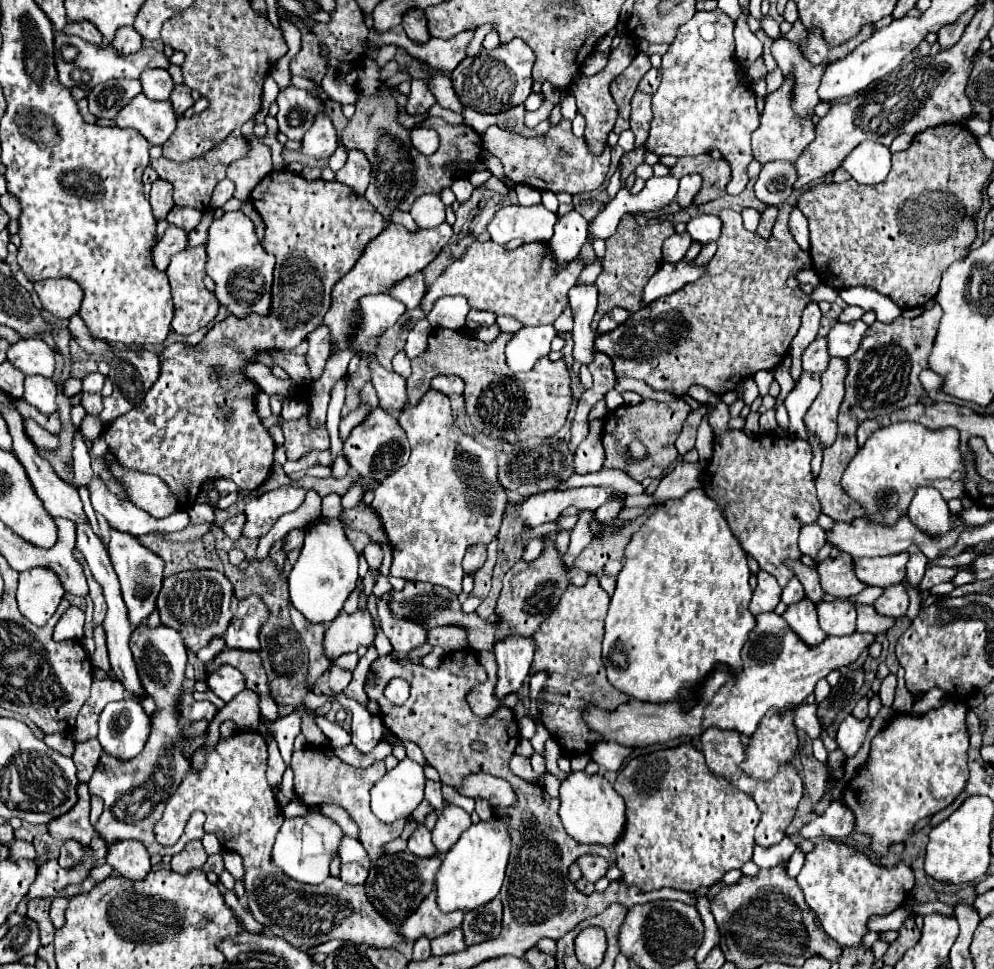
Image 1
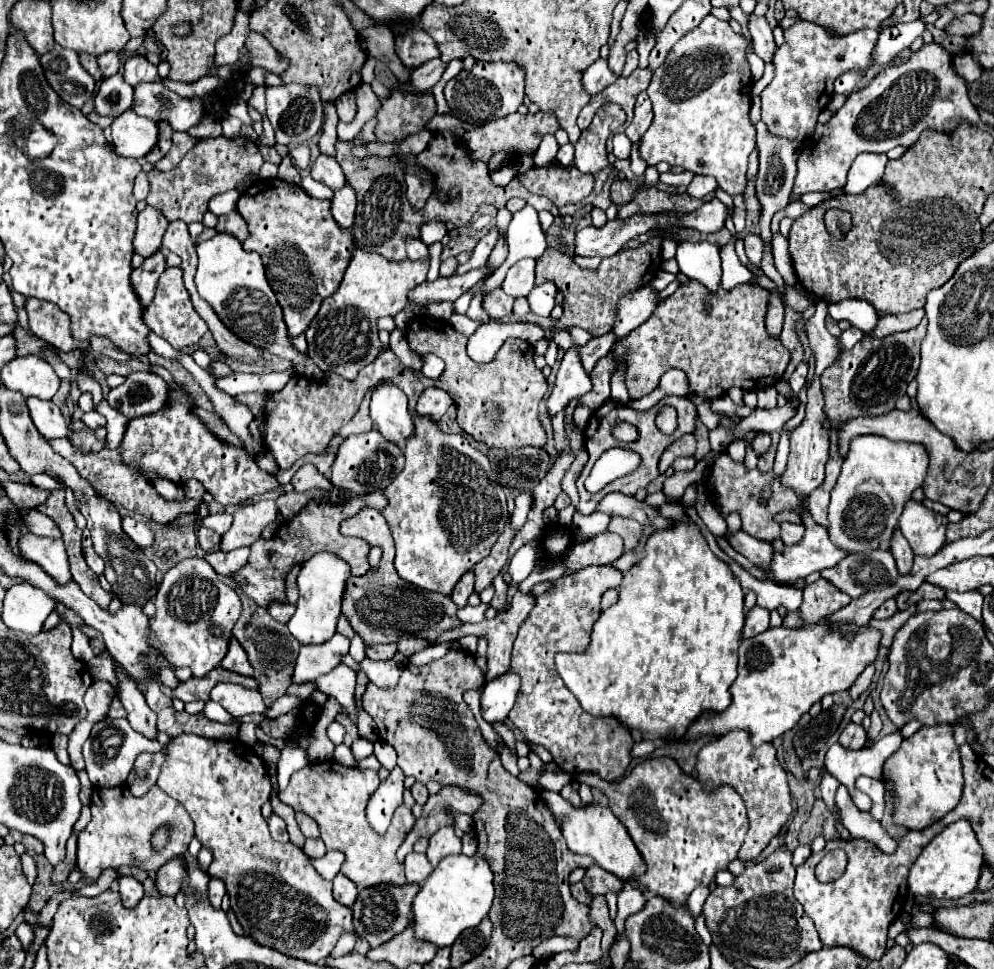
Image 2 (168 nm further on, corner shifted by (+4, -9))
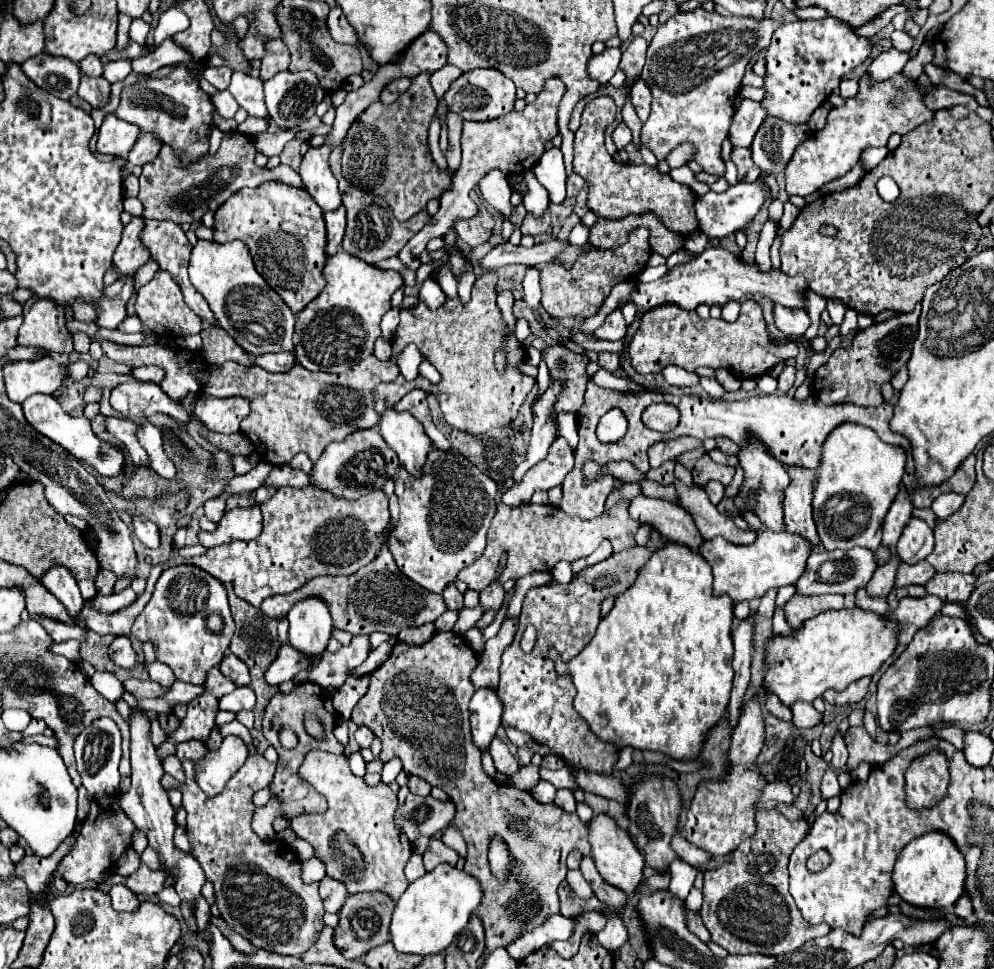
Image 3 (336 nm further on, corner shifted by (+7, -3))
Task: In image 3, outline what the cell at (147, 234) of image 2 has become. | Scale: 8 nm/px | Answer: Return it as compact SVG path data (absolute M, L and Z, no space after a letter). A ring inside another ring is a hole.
M132 218L132 222L122 230L122 240L112 256L112 268L120 278L134 276L136 270L150 260L148 250L140 246L140 226L144 226L142 218Z

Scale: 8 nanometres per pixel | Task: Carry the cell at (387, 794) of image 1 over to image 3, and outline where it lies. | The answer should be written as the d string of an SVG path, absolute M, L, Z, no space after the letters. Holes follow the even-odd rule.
M392 758L390 762L384 764L384 770L382 770L382 782L384 782L384 784L390 784L400 772L402 772L402 762L400 762L400 758Z

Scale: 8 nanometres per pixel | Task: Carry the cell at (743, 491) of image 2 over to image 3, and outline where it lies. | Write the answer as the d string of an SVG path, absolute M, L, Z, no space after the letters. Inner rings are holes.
M702 456L694 468L692 468L692 480L696 486L706 486L710 480L718 480L724 486L728 486L734 478L734 468L730 466L720 466L710 460L710 456Z

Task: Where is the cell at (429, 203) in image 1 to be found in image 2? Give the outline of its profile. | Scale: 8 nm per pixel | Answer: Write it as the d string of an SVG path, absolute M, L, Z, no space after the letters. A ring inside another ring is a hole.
M429 220L429 222L423 222L423 224L421 224L421 228L419 228L419 234L421 234L421 236L419 236L419 238L421 238L427 246L431 246L433 242L443 240L445 232L447 232L447 228L445 228L443 222L439 222L439 220Z

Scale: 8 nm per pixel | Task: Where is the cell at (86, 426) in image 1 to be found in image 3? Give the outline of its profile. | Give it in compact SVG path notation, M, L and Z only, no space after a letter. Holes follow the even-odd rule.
M84 360L70 362L66 368L68 368L68 372L70 372L70 378L74 378L74 380L82 380L82 378L88 376L88 372L90 372L88 362L84 362Z

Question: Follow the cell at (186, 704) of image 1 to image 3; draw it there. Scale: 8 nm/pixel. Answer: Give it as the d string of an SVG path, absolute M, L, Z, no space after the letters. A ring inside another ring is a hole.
M116 636L114 642L108 646L110 660L120 668L132 668L136 664L136 654L132 652L130 640L126 636Z

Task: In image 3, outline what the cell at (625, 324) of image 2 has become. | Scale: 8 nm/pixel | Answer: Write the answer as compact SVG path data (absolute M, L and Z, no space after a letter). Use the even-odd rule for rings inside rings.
M614 310L612 314L608 314L606 322L594 330L594 336L598 340L610 340L610 342L620 340L624 334L626 334L626 324L624 324L620 310Z

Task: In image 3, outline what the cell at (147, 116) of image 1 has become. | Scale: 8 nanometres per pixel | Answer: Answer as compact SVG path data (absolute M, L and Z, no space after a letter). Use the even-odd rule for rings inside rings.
M108 114L98 130L98 144L96 150L100 154L112 154L118 158L126 158L128 150L134 146L140 130L136 126L118 120L114 114Z

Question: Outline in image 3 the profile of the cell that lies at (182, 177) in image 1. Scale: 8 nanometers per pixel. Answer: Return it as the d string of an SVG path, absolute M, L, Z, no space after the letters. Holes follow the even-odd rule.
M228 132L222 138L220 150L216 156L204 156L200 162L194 162L188 168L182 168L180 162L176 162L176 156L168 146L160 150L154 162L142 168L140 176L140 194L138 200L144 204L144 218L156 218L156 220L170 220L176 224L194 224L200 222L206 212L216 212L234 192L238 192L244 186L256 188L268 180L278 180L284 184L290 184L294 188L304 188L300 174L294 172L290 166L280 164L278 168L264 170L254 164L256 148L250 142L248 136L238 132Z

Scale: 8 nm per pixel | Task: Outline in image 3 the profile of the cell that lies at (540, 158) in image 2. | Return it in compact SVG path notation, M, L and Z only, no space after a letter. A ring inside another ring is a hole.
M532 171L525 173L524 181L529 189L527 195L523 198L523 204L526 211L535 217L541 217L550 204L548 192L538 182L538 180L536 180L536 177Z

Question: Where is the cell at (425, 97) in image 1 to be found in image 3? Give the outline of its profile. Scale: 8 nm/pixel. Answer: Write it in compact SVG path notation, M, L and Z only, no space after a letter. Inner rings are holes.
M428 72L416 76L410 88L390 106L372 102L354 120L342 144L344 178L356 188L384 198L400 222L422 212L428 200L440 198L452 188L452 170L440 170L428 150L428 126L438 106L428 78Z

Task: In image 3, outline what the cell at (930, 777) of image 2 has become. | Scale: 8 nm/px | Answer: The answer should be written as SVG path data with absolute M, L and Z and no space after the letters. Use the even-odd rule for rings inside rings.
M930 752L910 764L906 772L906 802L910 808L920 810L934 806L944 798L948 788L948 764L942 754Z

